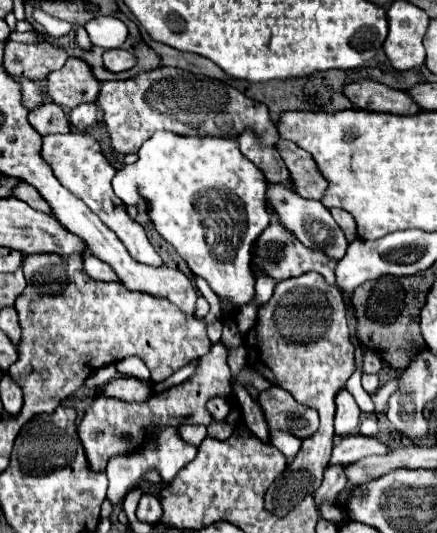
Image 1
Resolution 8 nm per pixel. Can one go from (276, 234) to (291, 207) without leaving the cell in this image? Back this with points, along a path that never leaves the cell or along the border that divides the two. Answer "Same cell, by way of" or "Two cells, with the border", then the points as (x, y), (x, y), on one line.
Two cells, with the border (268, 209), (276, 210), (280, 223), (284, 224), (284, 227), (291, 229), (306, 247), (322, 251), (326, 257), (330, 258)

